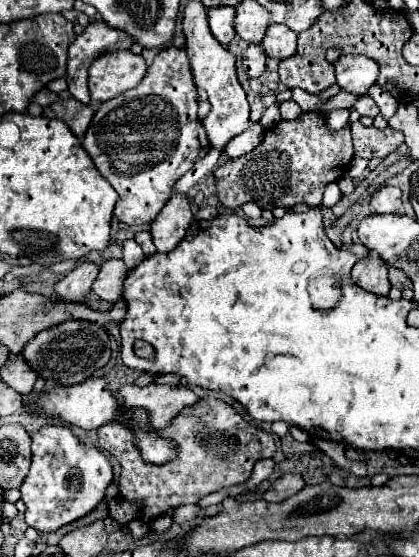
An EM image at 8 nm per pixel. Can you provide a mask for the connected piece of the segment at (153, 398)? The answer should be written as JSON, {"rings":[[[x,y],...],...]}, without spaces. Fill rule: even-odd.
{"rings":[[[121,386],[119,400],[125,406],[141,406],[151,414],[151,424],[161,430],[173,422],[173,418],[187,406],[197,404],[197,394],[187,386]]]}

